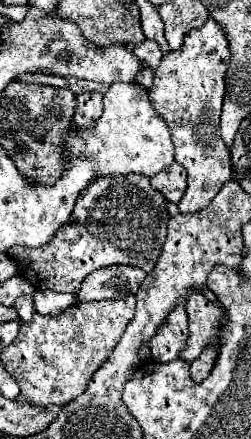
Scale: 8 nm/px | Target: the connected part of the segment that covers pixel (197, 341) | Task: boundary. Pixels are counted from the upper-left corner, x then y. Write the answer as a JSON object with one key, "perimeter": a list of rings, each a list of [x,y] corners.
{"perimeter":[[[190,290],[186,300],[186,312],[188,312],[188,340],[180,358],[190,364],[208,342],[218,342],[220,306],[206,300],[200,292]]]}

